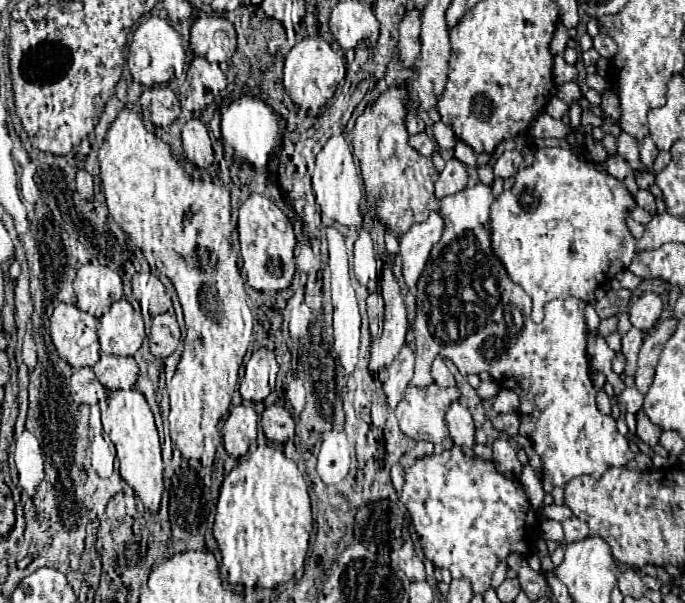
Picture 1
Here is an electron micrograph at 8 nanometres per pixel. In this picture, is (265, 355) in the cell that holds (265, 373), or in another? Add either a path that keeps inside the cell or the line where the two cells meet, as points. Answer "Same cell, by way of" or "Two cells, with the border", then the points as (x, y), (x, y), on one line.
Same cell, by way of (264, 364)

